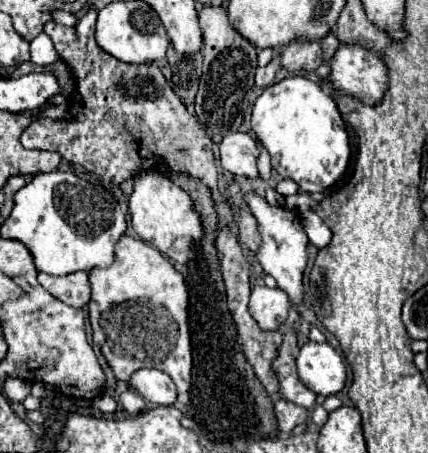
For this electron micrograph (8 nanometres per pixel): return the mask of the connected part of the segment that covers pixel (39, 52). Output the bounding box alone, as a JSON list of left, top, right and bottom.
[30,36,62,65]

